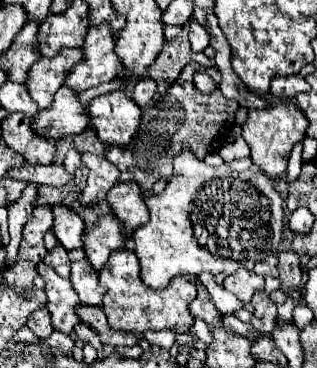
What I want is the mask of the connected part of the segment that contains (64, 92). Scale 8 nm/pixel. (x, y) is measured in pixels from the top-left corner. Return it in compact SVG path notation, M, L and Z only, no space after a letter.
M67 85L55 93L53 105L39 111L33 119L33 129L49 139L61 139L63 135L77 135L91 127L91 115L79 101L79 93Z

